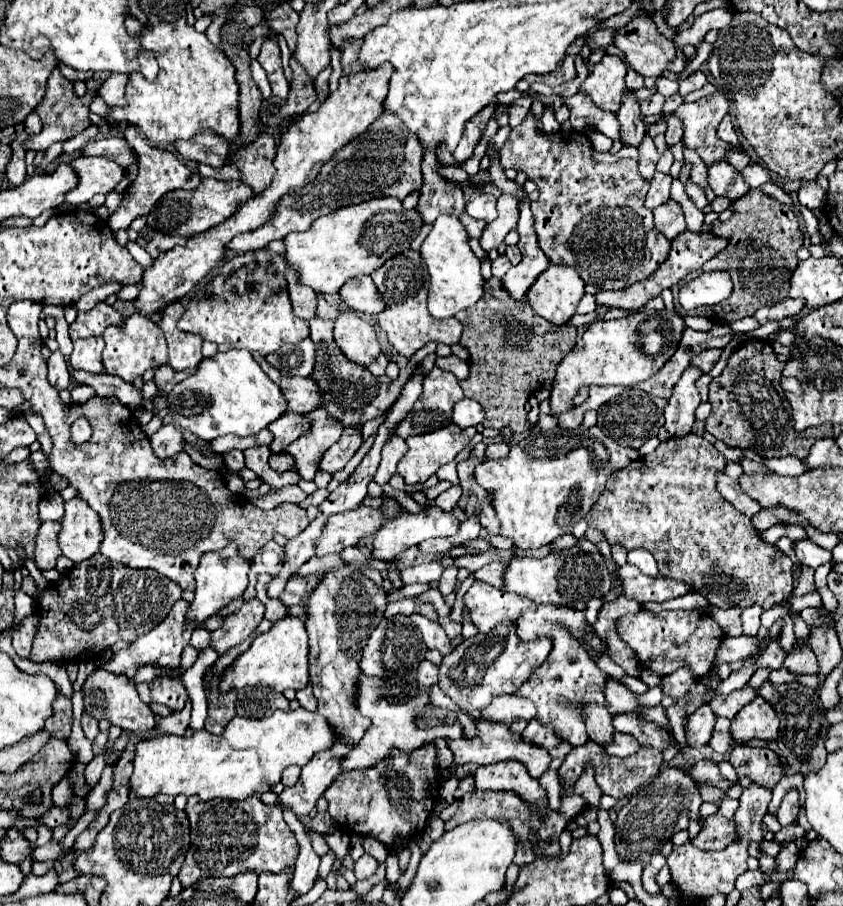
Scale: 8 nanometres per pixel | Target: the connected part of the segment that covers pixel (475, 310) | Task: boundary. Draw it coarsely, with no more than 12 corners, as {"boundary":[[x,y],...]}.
{"boundary":[[485,282],[465,314],[465,398],[485,428],[531,428],[529,396],[577,342]]}

